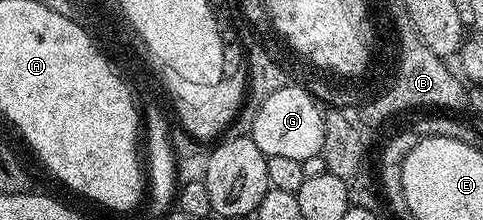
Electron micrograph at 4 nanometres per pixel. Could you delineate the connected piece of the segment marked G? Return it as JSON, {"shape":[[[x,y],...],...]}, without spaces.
{"shape":[[[296,82],[288,83],[282,90],[274,90],[256,109],[252,123],[252,141],[265,156],[305,160],[319,156],[324,151],[324,112],[312,101],[312,96]]]}

